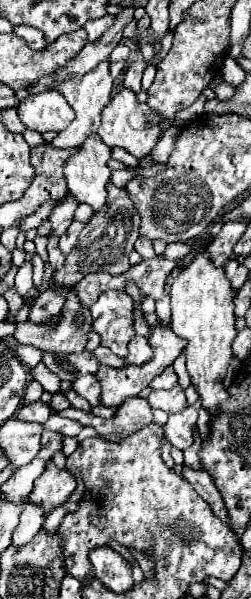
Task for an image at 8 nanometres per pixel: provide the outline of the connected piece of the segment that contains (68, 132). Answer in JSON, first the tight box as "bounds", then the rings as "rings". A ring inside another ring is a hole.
{"bounds":[52,61,114,149],"rings":[[[108,61],[100,63],[96,69],[92,69],[92,73],[86,73],[84,77],[68,77],[62,85],[58,85],[56,89],[68,99],[68,103],[72,103],[72,109],[76,113],[76,119],[64,129],[60,131],[54,139],[52,139],[52,147],[56,149],[66,149],[66,147],[80,147],[90,135],[94,135],[100,127],[100,113],[104,109],[104,105],[110,101],[110,93],[112,93],[112,85],[114,79],[110,77],[108,71]]]}

